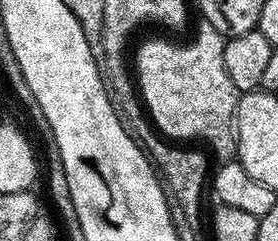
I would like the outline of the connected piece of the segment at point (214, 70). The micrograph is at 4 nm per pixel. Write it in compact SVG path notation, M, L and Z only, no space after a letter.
M200 19L198 23L199 29L196 30L195 37L185 41L184 44L174 44L171 40L145 41L135 52L133 76L139 79L137 92L141 97L142 107L149 117L150 123L168 141L195 142L191 140L204 140L220 156L218 158L220 161L227 162L237 152L237 141L233 127L237 93L233 82L229 82L229 74L225 70L225 37L209 21Z

